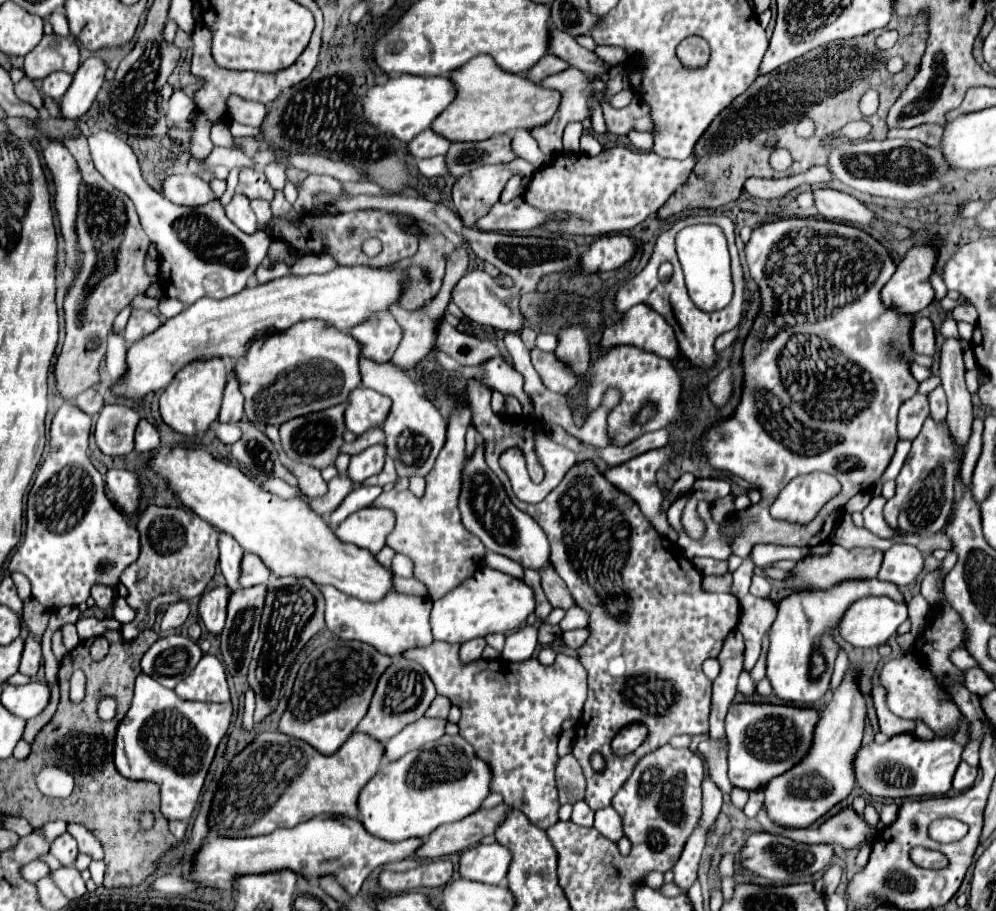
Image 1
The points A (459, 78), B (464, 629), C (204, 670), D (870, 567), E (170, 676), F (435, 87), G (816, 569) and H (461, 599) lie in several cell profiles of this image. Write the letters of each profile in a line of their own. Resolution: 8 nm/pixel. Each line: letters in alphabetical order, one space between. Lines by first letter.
A
B H
C
D G
E
F

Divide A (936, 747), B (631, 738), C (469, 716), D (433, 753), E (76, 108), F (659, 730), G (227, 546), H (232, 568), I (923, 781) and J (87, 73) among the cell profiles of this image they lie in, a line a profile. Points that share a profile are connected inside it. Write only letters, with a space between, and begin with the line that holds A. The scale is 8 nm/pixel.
A I
B
C
D
E J
F
G H

